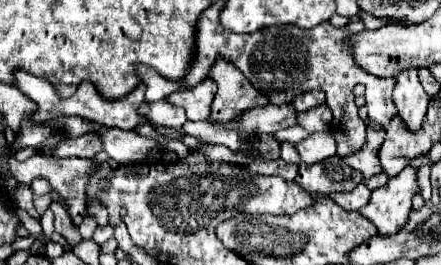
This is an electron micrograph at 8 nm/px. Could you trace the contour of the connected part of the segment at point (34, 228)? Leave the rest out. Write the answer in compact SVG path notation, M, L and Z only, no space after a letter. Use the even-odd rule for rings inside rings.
M16 210L17 215L20 217L23 226L33 236L38 236L42 231L40 220L31 218L25 210Z

